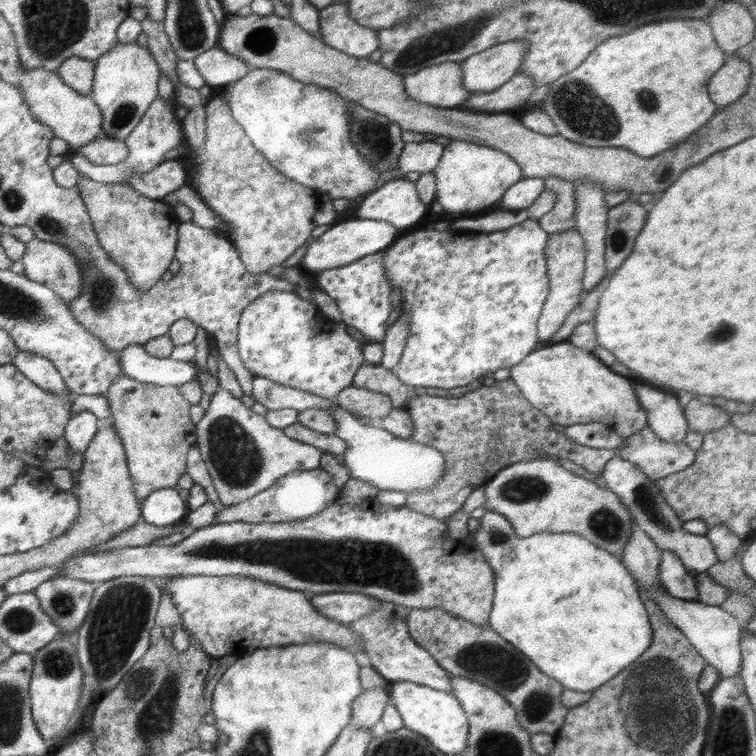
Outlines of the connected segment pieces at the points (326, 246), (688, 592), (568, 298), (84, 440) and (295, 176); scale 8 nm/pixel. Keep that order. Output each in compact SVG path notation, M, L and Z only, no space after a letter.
M341 218L317 239L311 239L308 242L306 253L301 258L302 268L310 271L315 276L322 270L336 268L338 266L346 266L350 262L354 262L363 256L374 254L387 249L401 231L390 222L380 220L370 220L368 218Z
M661 550L659 581L675 598L695 600L698 597L696 582L672 550Z
M577 228L560 232L560 234L548 233L548 244L546 244L544 255L546 255L548 277L550 277L550 293L538 320L537 337L539 342L548 342L562 328L568 314L582 301L580 294L583 290L586 246L584 246L584 240Z
M80 410L71 416L66 426L64 438L68 441L69 448L74 453L81 453L88 448L98 433L98 422L96 415L90 410Z
M254 67L244 78L231 83L225 90L231 115L246 131L252 145L288 179L318 190L325 197L356 198L370 192L376 184L378 170L370 166L350 138L350 103L335 92L320 88L318 85L303 83L280 70Z

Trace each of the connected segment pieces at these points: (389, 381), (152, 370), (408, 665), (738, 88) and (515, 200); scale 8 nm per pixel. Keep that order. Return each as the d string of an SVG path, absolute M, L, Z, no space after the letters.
M376 365L360 366L352 385L387 394L396 408L401 408L408 398L417 394L417 387L405 385L394 372Z
M132 345L121 352L123 375L143 383L180 386L202 374L194 360L180 362L172 358L154 358L145 352L143 345Z
M382 601L376 612L352 620L349 623L350 629L356 631L356 635L364 643L364 653L360 658L368 666L376 669L390 683L395 681L415 682L452 695L450 673L440 666L427 650L418 646L410 638L407 627L409 609L408 606L395 602Z
M736 54L726 59L725 63L710 78L707 92L719 111L742 97L749 88L752 76L751 66Z
M524 176L520 182L510 186L500 198L501 208L509 211L527 209L545 189L544 179Z

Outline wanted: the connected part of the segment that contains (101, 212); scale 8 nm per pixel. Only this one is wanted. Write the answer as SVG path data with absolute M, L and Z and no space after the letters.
M84 174L78 175L80 175L80 178L78 178L75 186L80 189L82 201L86 205L86 210L90 215L93 229L100 245L102 245L102 249L106 249L108 257L128 273L128 281L134 287L138 287L141 292L149 290L162 278L168 270L170 262L179 253L179 240L182 238L183 224L180 222L180 217L176 215L175 207L165 203L162 199L157 200L142 196L128 184L104 184L90 180Z

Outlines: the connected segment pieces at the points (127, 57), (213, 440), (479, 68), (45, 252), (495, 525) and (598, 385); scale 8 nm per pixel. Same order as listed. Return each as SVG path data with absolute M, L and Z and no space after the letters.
M136 41L118 43L95 61L92 91L90 96L102 111L102 132L104 136L122 139L136 128L150 108L150 104L159 96L160 67L152 57L147 46L140 46Z
M221 387L214 392L210 406L195 426L194 434L200 455L224 506L248 501L289 472L318 468L323 455L319 448L288 438L282 429L270 427L266 417L252 411L241 398L235 398Z
M512 40L496 44L463 60L462 86L470 93L497 90L518 72L528 53L528 44Z
M34 237L19 258L26 278L47 286L67 305L80 295L82 274L76 258L64 246Z
M487 510L480 518L480 526L474 532L473 546L484 554L496 574L494 598L492 598L493 605L489 614L490 627L502 638L508 640L510 644L520 649L538 667L540 672L557 680L565 689L580 690L582 692L599 689L600 686L609 682L616 674L620 674L628 664L632 664L652 644L652 625L650 625L650 619L642 602L640 592L636 584L634 584L634 577L629 574L619 557L602 550L583 536L580 536L580 534L540 532L532 534L528 538L520 538L504 514Z
M567 340L554 343L543 347L518 362L510 368L512 380L524 395L524 398L552 420L554 426L560 429L574 424L587 424L588 422L601 422L606 425L614 426L614 431L620 436L626 438L638 434L644 428L649 427L648 415L646 411L640 407L638 401L638 393L632 387L632 384L614 374L612 370L608 370L602 362L592 353L575 347Z

